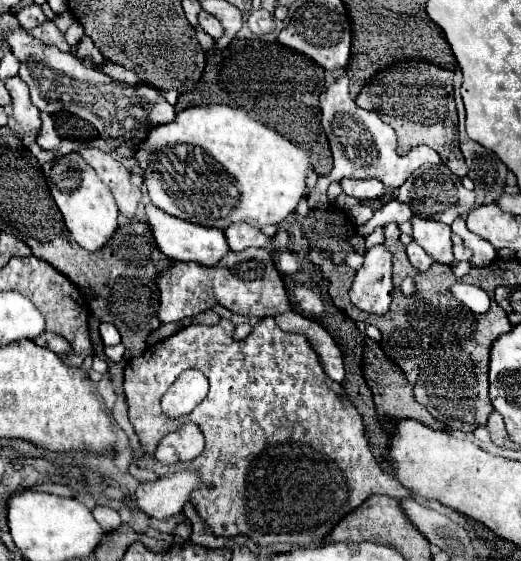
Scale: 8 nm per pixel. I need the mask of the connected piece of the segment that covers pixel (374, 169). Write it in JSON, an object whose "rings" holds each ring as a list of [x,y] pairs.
{"rings":[[[340,76],[320,94],[320,110],[322,110],[322,128],[328,136],[330,152],[334,158],[334,168],[330,174],[320,176],[314,190],[326,192],[332,182],[340,182],[342,178],[376,178],[386,186],[398,188],[402,186],[416,168],[422,164],[438,164],[442,162],[438,152],[428,146],[416,146],[406,156],[398,156],[396,152],[396,132],[380,120],[376,112],[368,112],[356,106],[348,94],[348,78]]]}

